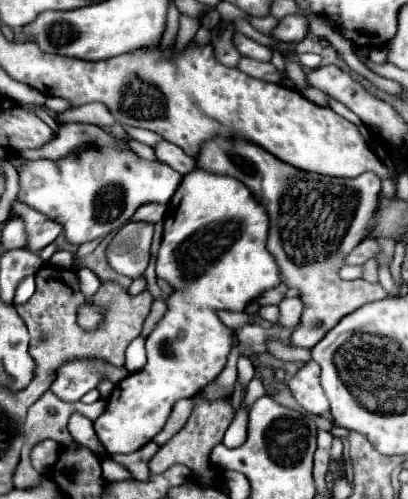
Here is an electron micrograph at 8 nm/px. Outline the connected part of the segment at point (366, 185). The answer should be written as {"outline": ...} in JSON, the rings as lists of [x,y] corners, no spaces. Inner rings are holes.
{"outline":[[[225,138],[203,144],[197,160],[197,168],[233,176],[243,182],[257,202],[265,206],[269,214],[267,250],[277,260],[281,282],[295,288],[303,302],[301,324],[289,338],[293,346],[313,348],[345,314],[351,314],[365,302],[387,298],[387,292],[379,283],[339,278],[339,270],[345,266],[349,252],[361,244],[375,226],[381,198],[381,180],[375,174],[361,174],[351,180],[317,176],[285,162],[281,164],[281,160],[269,156],[269,152],[261,152],[257,144],[231,142]]]}

